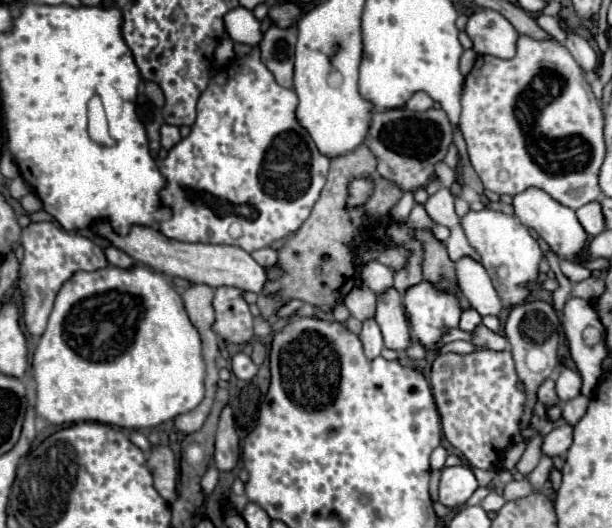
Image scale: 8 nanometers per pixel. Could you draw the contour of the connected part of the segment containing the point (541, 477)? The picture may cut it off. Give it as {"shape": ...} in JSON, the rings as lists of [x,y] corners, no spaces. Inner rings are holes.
{"shape":[[[541,457],[539,465],[535,467],[535,471],[533,471],[531,475],[527,475],[527,479],[531,481],[531,485],[533,485],[535,491],[541,491],[541,489],[543,489],[545,481],[547,481],[549,475],[551,475],[551,469],[553,469],[553,461],[547,459],[547,457]]]}

